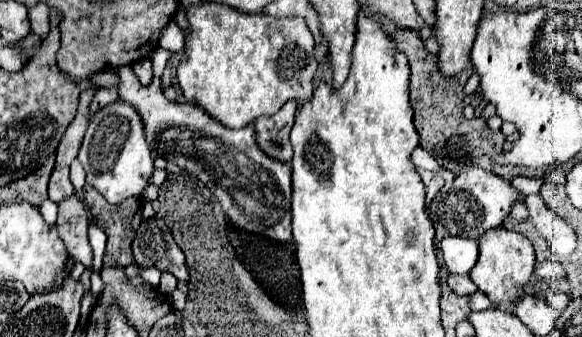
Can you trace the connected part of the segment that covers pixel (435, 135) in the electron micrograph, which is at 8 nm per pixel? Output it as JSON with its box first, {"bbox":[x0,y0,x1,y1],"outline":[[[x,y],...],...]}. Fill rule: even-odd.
{"bbox":[392,30,540,182],"outline":[[[396,30],[392,38],[396,46],[404,50],[410,60],[410,70],[412,70],[410,104],[414,108],[414,126],[420,134],[420,146],[424,150],[428,150],[444,168],[448,168],[454,174],[466,170],[468,166],[480,166],[484,170],[498,174],[500,178],[508,182],[512,182],[516,176],[532,176],[532,178],[540,176],[540,170],[534,170],[534,168],[516,168],[516,166],[496,164],[494,158],[504,150],[502,148],[504,134],[500,130],[498,132],[490,130],[484,118],[466,118],[462,114],[464,110],[462,102],[466,100],[464,86],[474,70],[466,70],[458,76],[446,78],[440,74],[436,66],[436,56],[424,50],[422,40],[416,30]]]}

